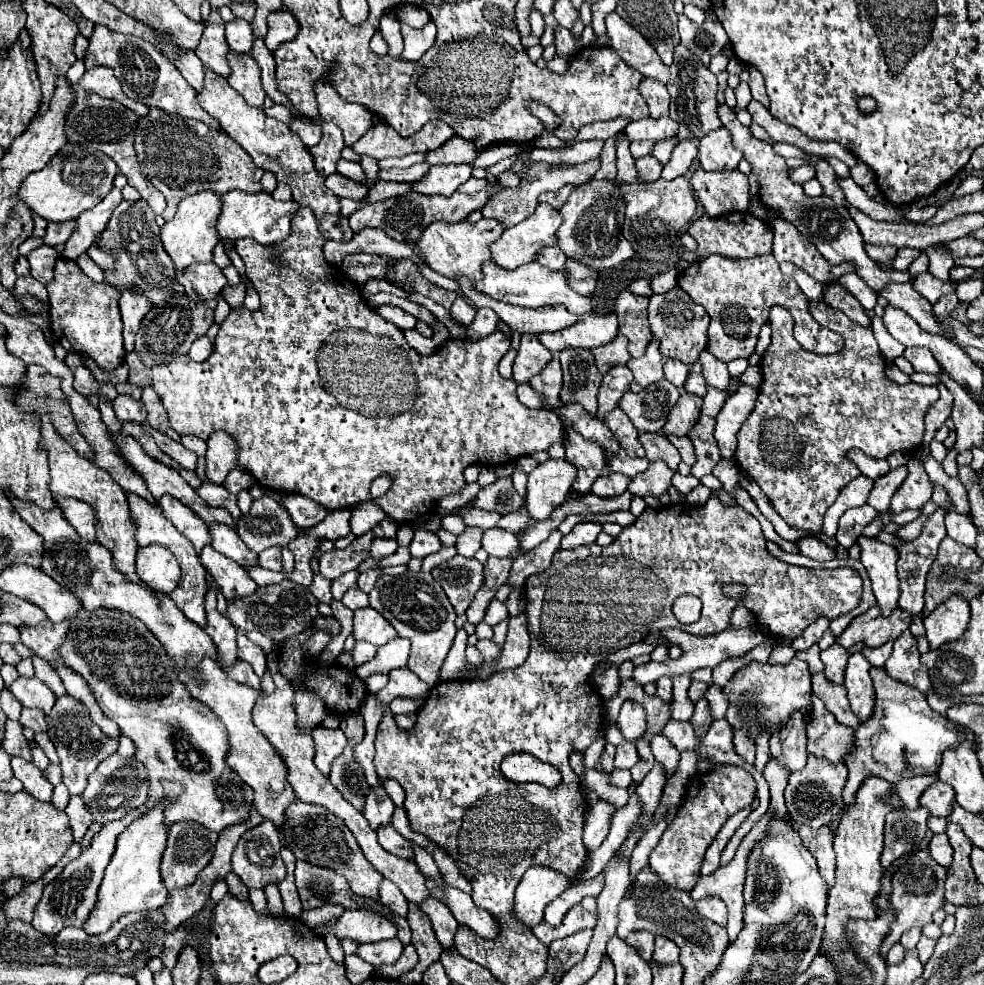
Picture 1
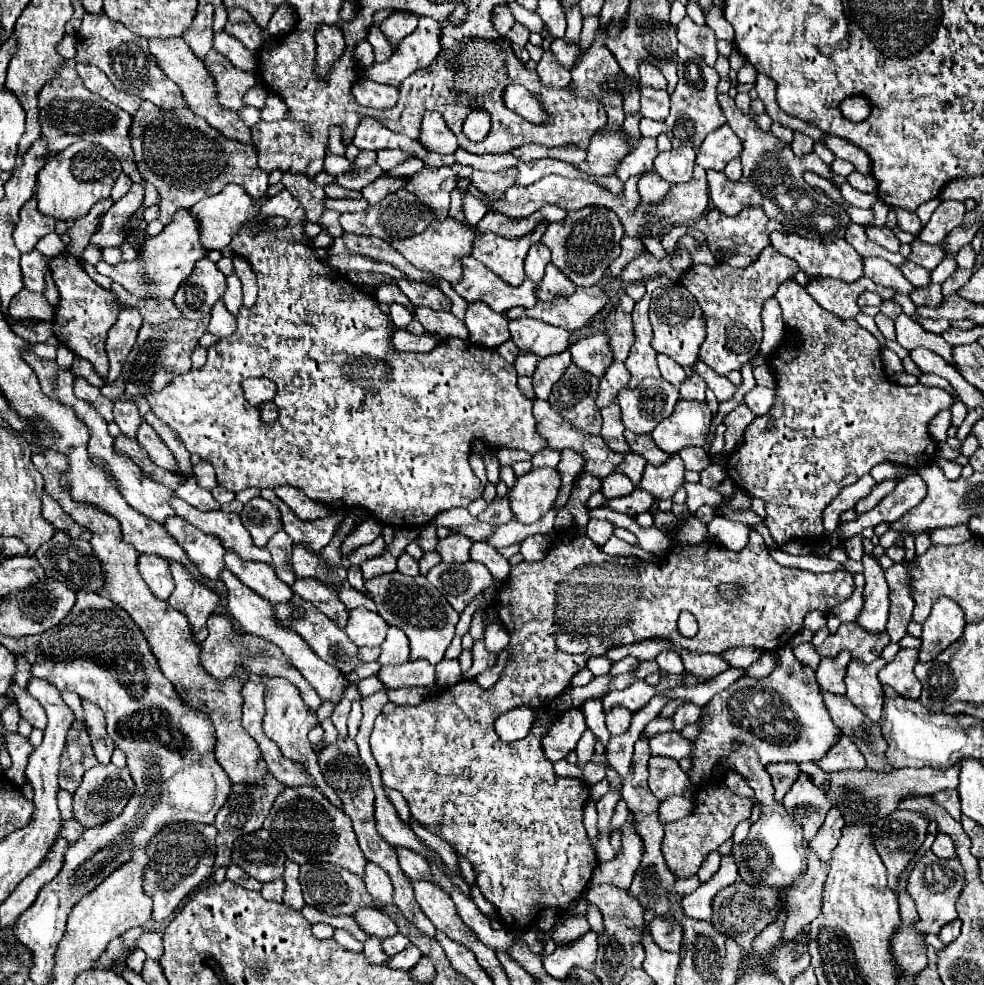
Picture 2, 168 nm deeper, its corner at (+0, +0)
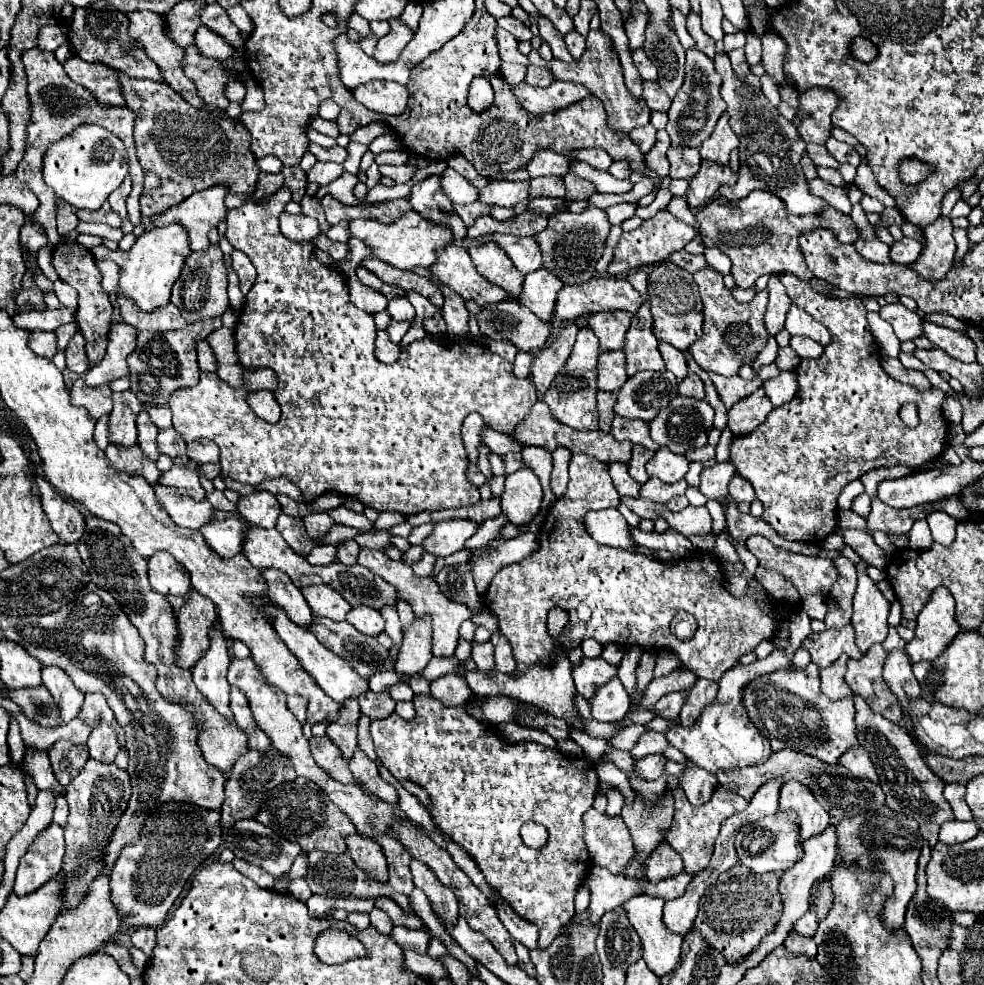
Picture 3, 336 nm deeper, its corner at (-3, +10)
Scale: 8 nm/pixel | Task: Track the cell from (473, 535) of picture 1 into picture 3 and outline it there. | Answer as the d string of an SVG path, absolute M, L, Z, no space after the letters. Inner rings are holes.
M472 520L438 522L434 532L422 542L426 552L436 556L450 556L464 548L464 542L476 532L478 524Z

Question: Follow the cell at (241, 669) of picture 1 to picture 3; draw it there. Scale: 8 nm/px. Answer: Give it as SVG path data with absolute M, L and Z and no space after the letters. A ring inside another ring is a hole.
M294 694L290 696L288 700L288 708L294 712L294 716L304 724L306 722L306 708L308 708L308 698L300 696L300 694Z

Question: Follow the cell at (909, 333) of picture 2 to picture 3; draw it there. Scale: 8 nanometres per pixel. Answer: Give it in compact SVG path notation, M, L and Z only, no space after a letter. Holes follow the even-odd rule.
M886 304L878 314L892 324L900 340L914 340L922 336L922 318L914 310L908 310L904 304Z

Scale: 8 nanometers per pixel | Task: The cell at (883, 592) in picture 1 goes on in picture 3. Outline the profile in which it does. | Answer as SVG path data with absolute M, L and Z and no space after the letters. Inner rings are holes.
M868 562L856 564L858 570L858 588L854 594L854 630L856 644L862 652L868 652L876 642L884 642L888 636L888 610L890 604L880 594L878 582L868 576Z

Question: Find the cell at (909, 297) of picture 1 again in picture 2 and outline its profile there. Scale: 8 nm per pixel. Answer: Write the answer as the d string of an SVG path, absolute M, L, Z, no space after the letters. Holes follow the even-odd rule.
M873 256L863 258L863 266L865 266L865 276L871 278L875 284L891 286L903 294L909 294L913 290L913 286L907 284L907 280L903 280L903 274L899 272L899 268L883 258L873 258Z

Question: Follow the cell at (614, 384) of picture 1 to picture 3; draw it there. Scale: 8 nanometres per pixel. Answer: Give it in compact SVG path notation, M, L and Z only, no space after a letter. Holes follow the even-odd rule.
M622 350L602 352L598 358L598 390L616 392L626 378L626 354L622 354Z

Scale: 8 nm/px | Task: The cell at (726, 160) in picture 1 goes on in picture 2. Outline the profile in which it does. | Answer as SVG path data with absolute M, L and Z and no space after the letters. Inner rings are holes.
M725 124L703 140L703 144L697 150L697 164L705 170L721 172L739 154L741 154L741 140Z

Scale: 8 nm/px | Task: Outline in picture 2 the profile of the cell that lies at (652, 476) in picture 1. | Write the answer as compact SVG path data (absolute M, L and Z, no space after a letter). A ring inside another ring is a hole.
M671 456L659 466L647 464L645 472L643 472L641 488L651 492L657 500L667 500L685 484L683 472L685 472L685 468L683 468L683 460L679 456Z

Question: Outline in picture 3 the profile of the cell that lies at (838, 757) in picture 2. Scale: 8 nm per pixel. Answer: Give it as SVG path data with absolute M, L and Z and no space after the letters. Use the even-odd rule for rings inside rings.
M852 746L842 758L838 760L842 766L846 766L856 778L868 778L872 782L878 782L878 774L874 764L870 762L866 750L862 746Z

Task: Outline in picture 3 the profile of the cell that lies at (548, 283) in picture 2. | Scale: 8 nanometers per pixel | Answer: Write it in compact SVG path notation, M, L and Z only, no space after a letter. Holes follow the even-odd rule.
M540 268L536 272L526 274L524 280L524 288L520 294L520 302L524 306L528 306L540 320L550 320L552 312L554 312L554 302L556 302L556 294L562 290L564 282L554 278L554 274L550 274L550 270Z

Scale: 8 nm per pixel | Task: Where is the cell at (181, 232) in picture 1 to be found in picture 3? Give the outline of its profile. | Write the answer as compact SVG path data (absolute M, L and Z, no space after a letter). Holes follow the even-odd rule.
M172 222L162 228L154 228L154 232L144 232L136 238L134 246L128 252L122 250L108 250L104 246L92 248L96 260L112 260L120 266L120 284L118 290L126 292L144 312L152 312L158 306L166 306L170 302L170 292L178 274L182 272L184 258L192 254L188 246L186 228L178 222Z

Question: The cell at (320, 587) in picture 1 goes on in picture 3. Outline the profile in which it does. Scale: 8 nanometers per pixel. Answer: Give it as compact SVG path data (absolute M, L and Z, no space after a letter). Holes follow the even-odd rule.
M302 586L302 594L314 616L342 622L346 612L352 608L336 590L330 590L330 586Z

